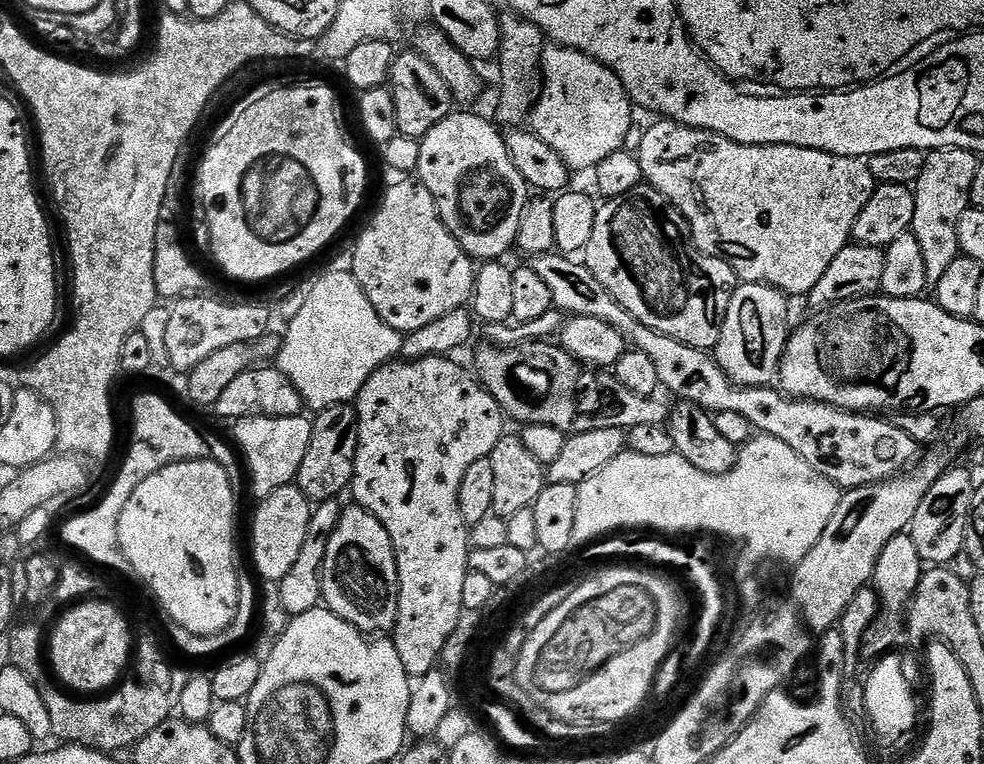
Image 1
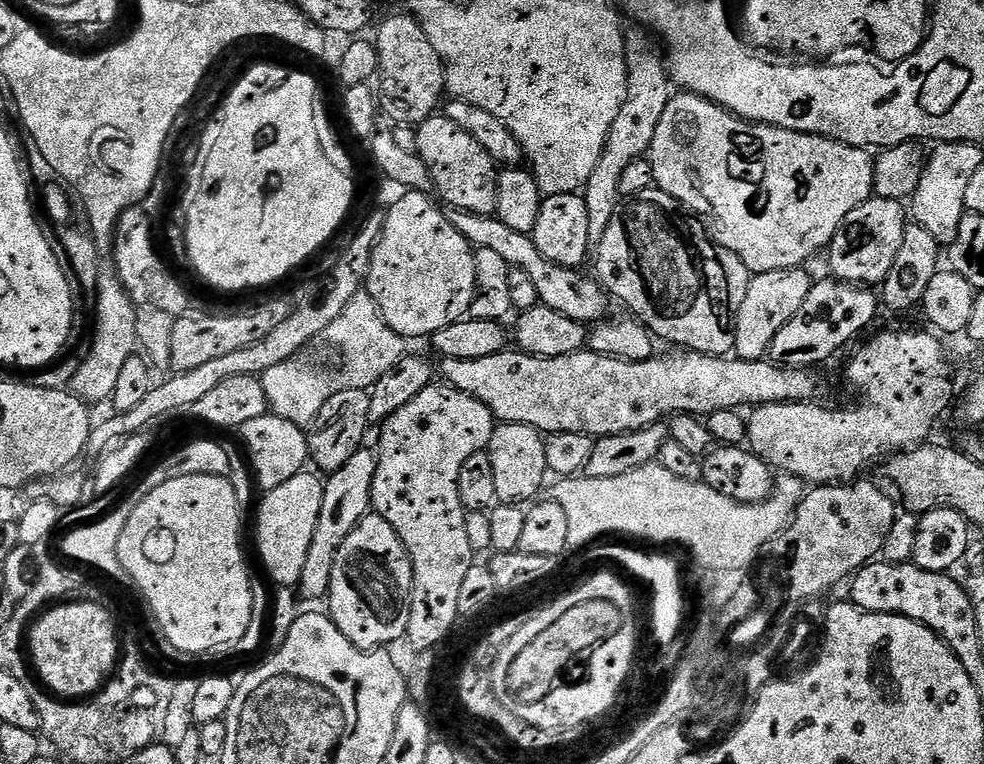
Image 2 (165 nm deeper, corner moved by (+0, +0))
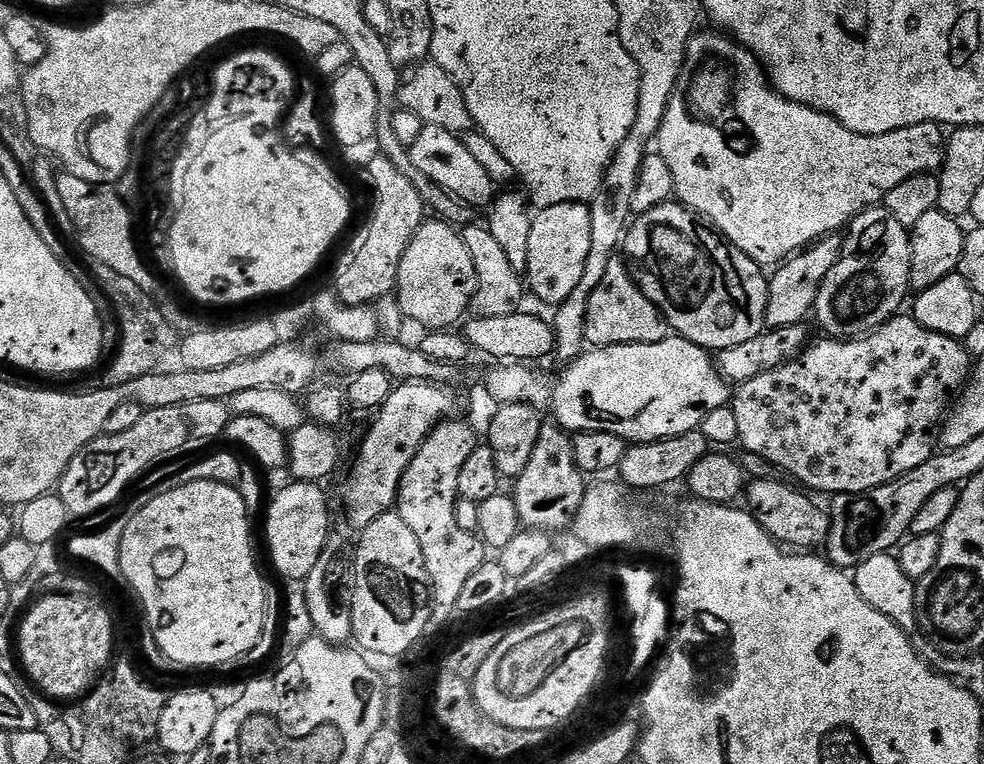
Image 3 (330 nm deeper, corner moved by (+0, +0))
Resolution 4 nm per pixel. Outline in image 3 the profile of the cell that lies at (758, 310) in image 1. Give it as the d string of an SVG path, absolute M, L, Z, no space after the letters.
M839 235L825 236L815 244L795 253L791 258L783 261L771 273L768 282L768 305L764 315L764 323L769 329L785 328L791 324L799 324L809 319L810 313L816 307L816 295L834 262L840 257Z

